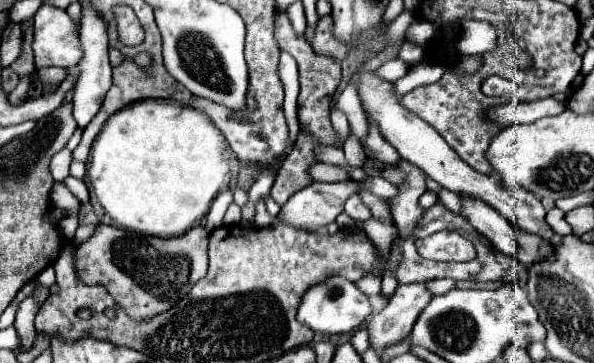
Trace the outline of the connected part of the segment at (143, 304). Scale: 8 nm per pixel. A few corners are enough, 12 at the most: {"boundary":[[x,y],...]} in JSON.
{"boundary":[[99,224],[77,246],[83,284],[133,320],[207,274],[209,232],[157,238]]}

